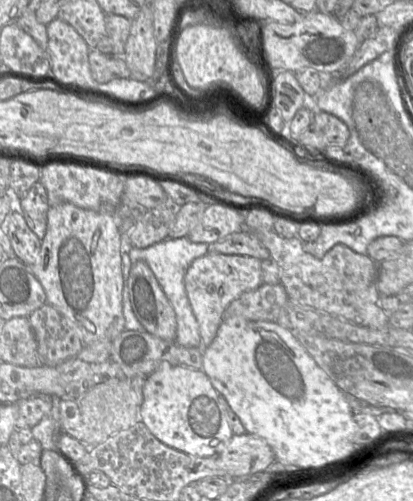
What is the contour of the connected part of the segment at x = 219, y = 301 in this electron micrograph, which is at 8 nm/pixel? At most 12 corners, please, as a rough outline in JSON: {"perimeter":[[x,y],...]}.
{"perimeter":[[208,253],[184,285],[201,348],[231,302],[263,284],[261,260]]}

